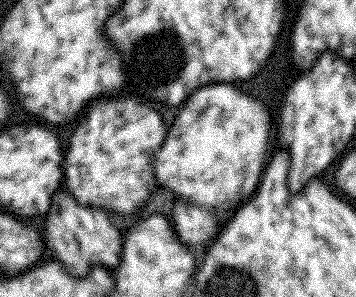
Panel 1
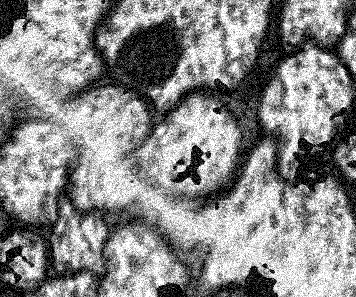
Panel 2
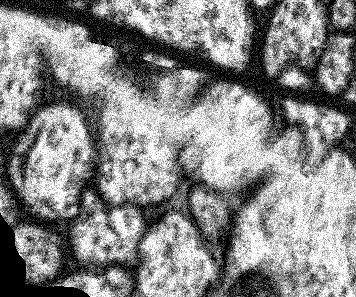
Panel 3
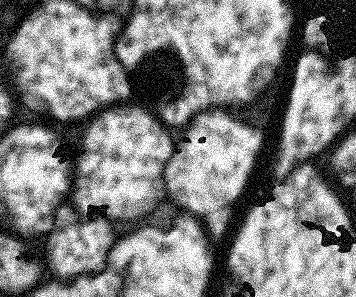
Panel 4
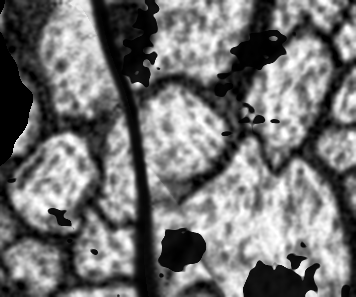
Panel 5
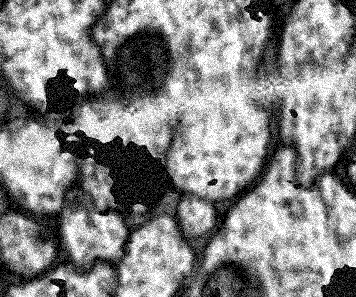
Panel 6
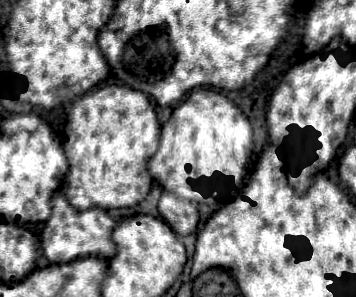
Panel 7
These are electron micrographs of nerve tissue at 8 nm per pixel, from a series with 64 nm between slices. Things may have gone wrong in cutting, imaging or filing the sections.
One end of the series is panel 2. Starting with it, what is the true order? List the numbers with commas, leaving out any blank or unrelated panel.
2, 7, 5, 3, 4, 6, 1

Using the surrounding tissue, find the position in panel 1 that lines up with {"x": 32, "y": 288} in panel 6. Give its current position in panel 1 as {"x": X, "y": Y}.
{"x": 16, "y": 283}

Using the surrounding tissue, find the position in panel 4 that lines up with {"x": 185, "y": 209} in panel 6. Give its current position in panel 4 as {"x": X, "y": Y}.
{"x": 215, "y": 216}

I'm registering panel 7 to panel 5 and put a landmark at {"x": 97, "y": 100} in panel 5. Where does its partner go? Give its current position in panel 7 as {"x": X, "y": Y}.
{"x": 57, "y": 87}

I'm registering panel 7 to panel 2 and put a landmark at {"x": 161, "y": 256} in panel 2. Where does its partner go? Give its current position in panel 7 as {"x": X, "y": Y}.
{"x": 164, "y": 238}

